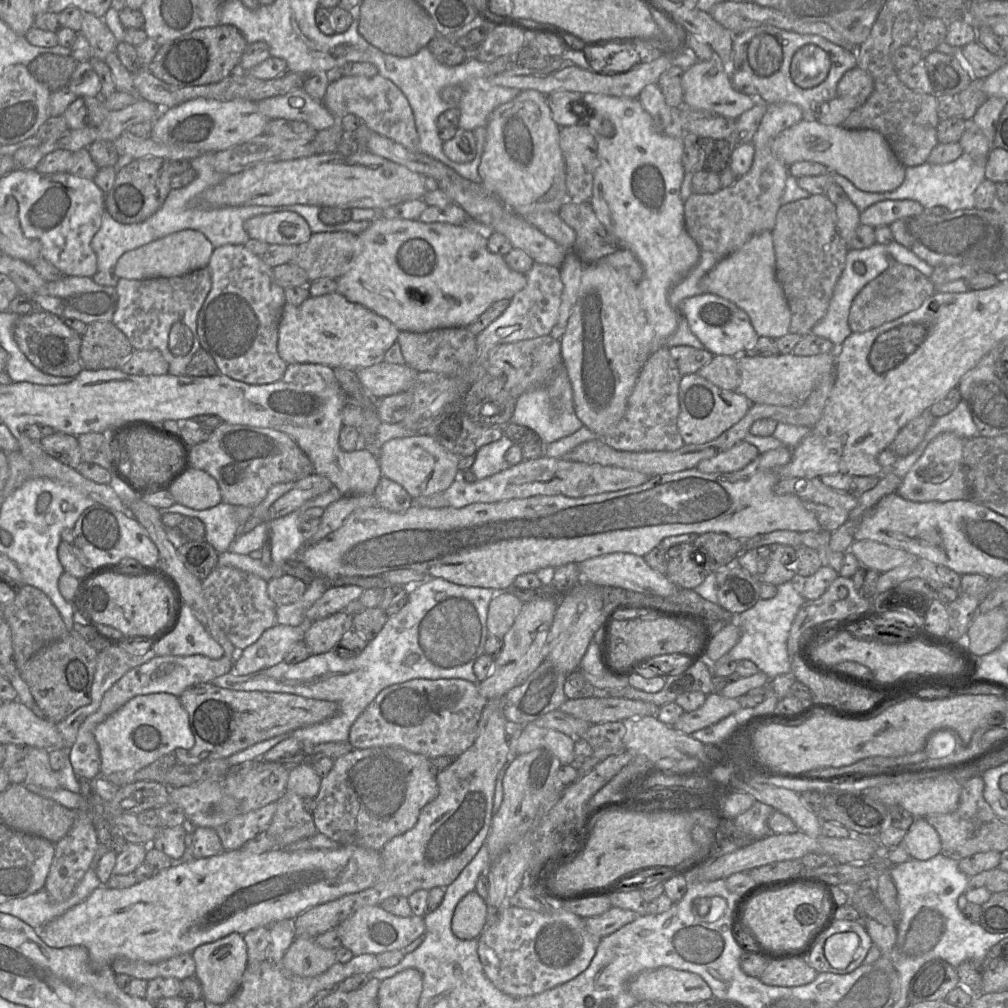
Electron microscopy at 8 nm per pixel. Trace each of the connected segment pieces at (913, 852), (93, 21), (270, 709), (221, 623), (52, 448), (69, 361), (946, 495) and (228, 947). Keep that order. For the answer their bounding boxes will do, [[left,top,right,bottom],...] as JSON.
[[902,818,941,860],[82,12,117,61],[174,682,339,766],[202,566,277,651],[39,432,82,469],[13,310,84,377],[895,432,968,502],[192,932,248,1005]]

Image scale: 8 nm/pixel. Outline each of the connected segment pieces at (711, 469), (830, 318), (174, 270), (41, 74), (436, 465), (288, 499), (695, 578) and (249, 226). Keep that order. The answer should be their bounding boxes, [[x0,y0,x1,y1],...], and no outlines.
[[696,441,760,473],[811,240,933,352],[114,229,213,280],[27,52,79,92],[377,434,460,498],[269,473,333,520],[665,542,710,589],[244,211,312,246]]

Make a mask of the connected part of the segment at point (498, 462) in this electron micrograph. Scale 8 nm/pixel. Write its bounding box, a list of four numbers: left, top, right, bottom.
[470,435,513,480]

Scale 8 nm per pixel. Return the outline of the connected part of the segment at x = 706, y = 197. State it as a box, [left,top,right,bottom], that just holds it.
[684,102,805,258]

